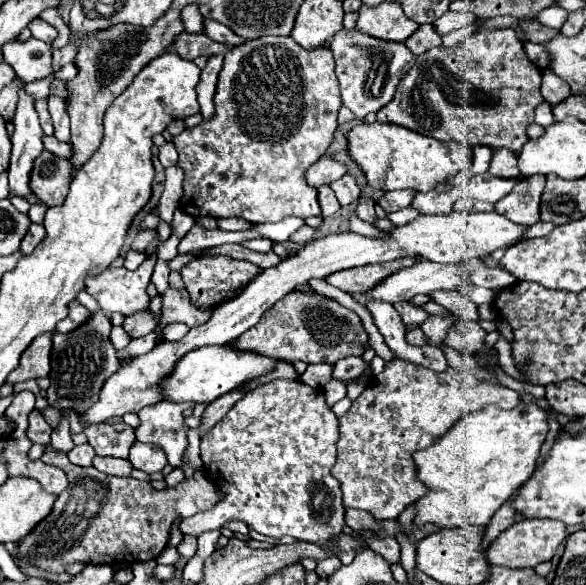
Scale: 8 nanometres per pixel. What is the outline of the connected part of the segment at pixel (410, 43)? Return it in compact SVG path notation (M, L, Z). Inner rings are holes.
M422 24L404 44L418 56L434 46L442 46L442 36L438 34L438 30L432 24Z

